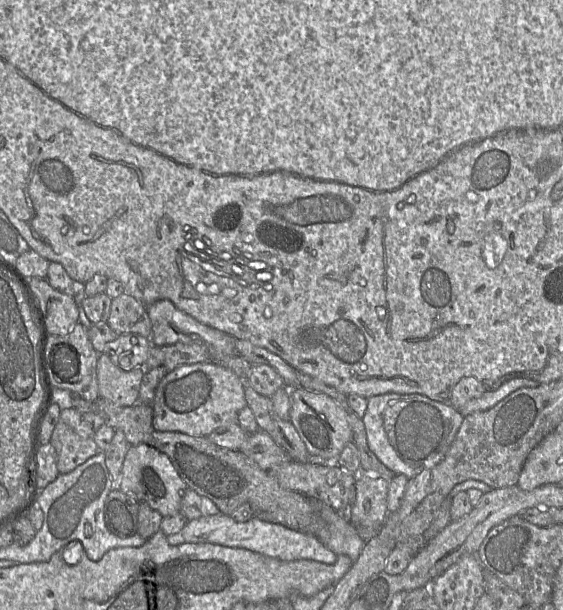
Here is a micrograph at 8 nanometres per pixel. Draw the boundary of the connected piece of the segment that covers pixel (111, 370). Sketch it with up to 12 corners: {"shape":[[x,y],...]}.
{"shape":[[107,354],[96,365],[99,396],[136,404],[143,367],[122,370]]}

